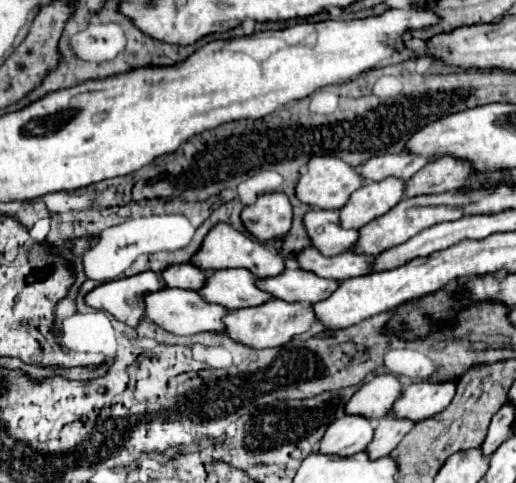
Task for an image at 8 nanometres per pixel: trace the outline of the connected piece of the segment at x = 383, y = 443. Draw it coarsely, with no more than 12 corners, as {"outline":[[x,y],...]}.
{"outline":[[394,414],[376,422],[366,452],[372,460],[390,454],[414,426]]}

